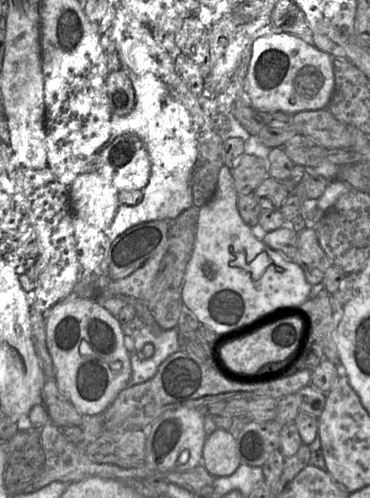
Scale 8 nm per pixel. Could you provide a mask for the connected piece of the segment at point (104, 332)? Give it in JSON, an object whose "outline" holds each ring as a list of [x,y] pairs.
{"outline":[[[66,298],[51,308],[45,329],[59,389],[82,415],[101,414],[131,379],[130,354],[119,320],[96,298]]]}

